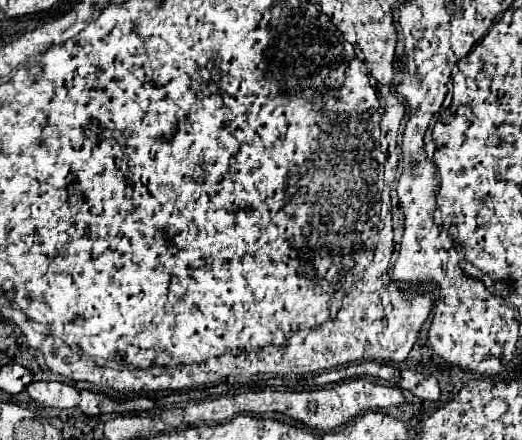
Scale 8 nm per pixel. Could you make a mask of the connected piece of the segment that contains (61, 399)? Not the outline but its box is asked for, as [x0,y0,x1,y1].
[27,381,79,409]

